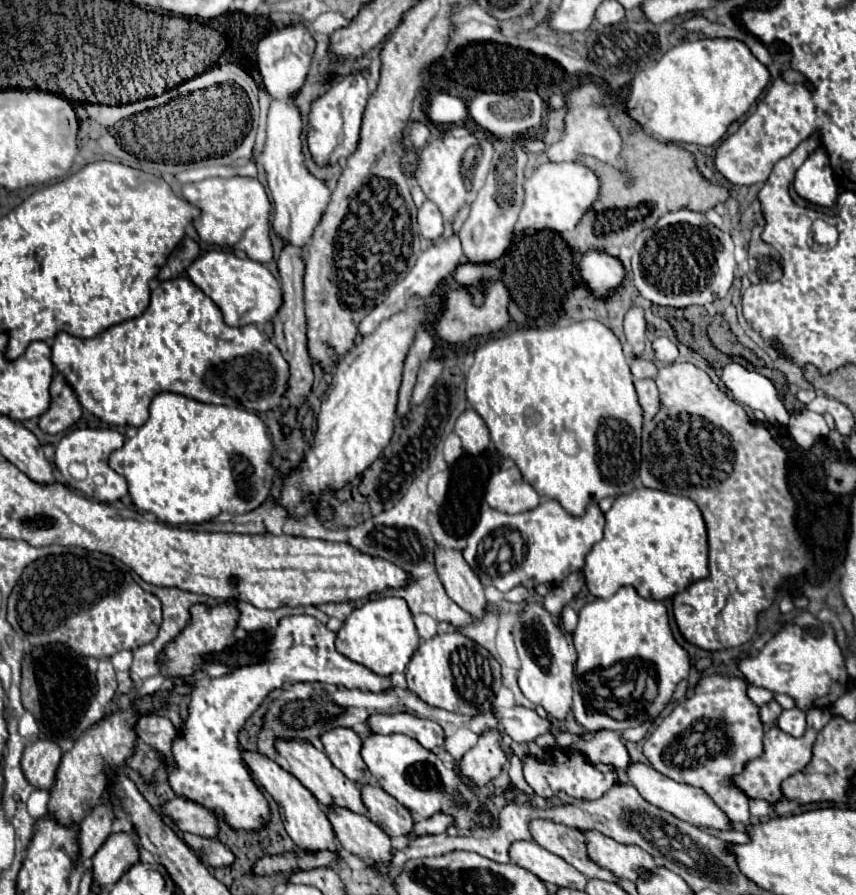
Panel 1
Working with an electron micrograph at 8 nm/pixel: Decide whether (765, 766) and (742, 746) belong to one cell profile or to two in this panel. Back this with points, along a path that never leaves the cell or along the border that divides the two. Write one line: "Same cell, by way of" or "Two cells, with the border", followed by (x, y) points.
Two cells, with the border (749, 798), (733, 780), (736, 775), (744, 771), (748, 763), (751, 763), (754, 759), (759, 759), (764, 754), (763, 738), (766, 727)

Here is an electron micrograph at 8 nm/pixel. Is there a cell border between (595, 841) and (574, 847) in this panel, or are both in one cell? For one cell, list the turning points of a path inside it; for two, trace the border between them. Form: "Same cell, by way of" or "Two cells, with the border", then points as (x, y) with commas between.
Two cells, with the border (582, 833), (588, 857), (597, 866), (610, 871), (619, 880)

